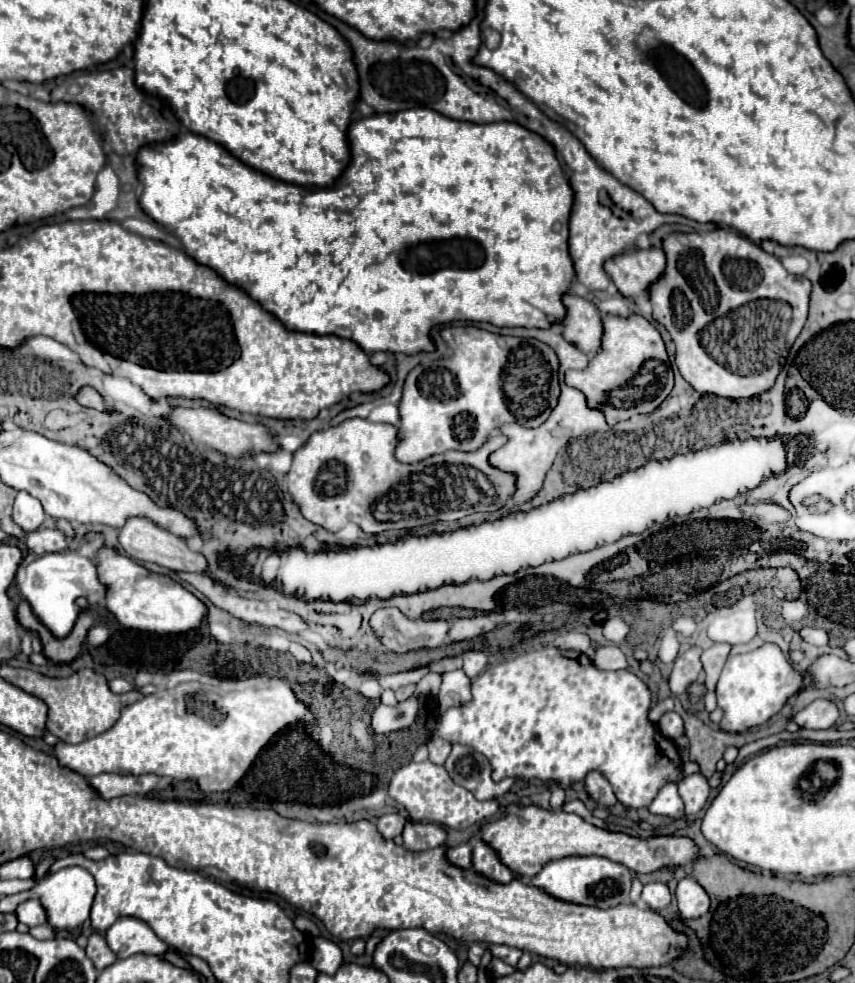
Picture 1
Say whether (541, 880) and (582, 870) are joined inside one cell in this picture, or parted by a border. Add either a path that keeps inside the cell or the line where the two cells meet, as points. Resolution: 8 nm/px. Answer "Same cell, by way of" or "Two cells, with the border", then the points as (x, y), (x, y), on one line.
Same cell, by way of (544, 874), (572, 864)

